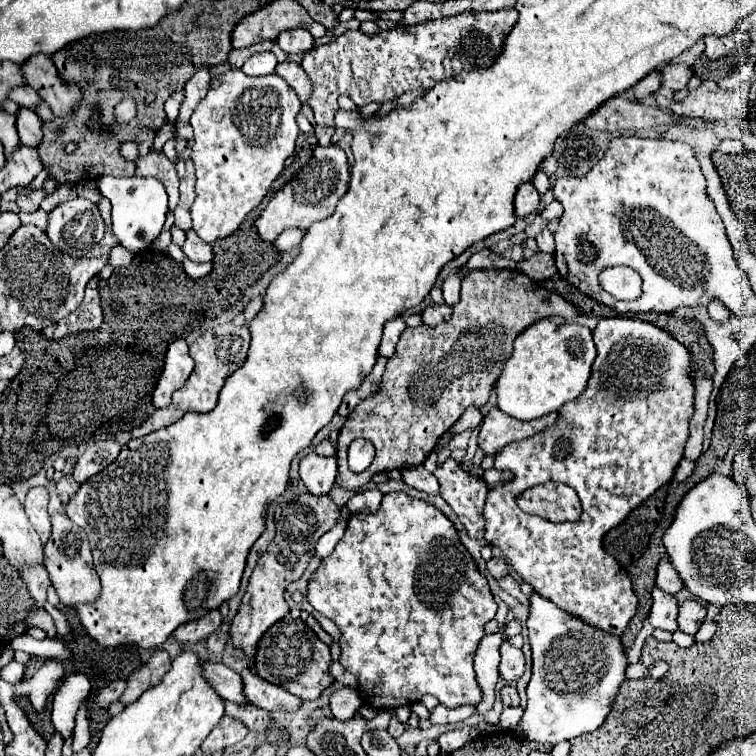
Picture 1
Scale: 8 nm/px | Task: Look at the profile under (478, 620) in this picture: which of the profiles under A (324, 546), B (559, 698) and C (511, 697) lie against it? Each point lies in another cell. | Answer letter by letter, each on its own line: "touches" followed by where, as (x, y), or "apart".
A: touches (339, 538)
B: apart
C: apart

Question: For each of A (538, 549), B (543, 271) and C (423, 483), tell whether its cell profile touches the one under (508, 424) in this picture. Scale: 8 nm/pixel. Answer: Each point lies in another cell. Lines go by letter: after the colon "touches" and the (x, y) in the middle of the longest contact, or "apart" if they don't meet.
A: touches (529, 437)
B: apart
C: apart

